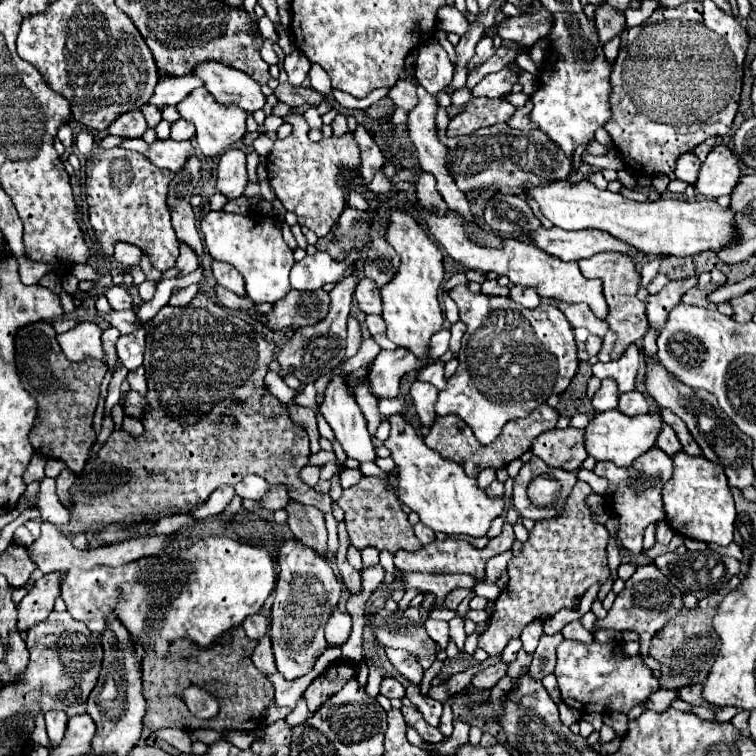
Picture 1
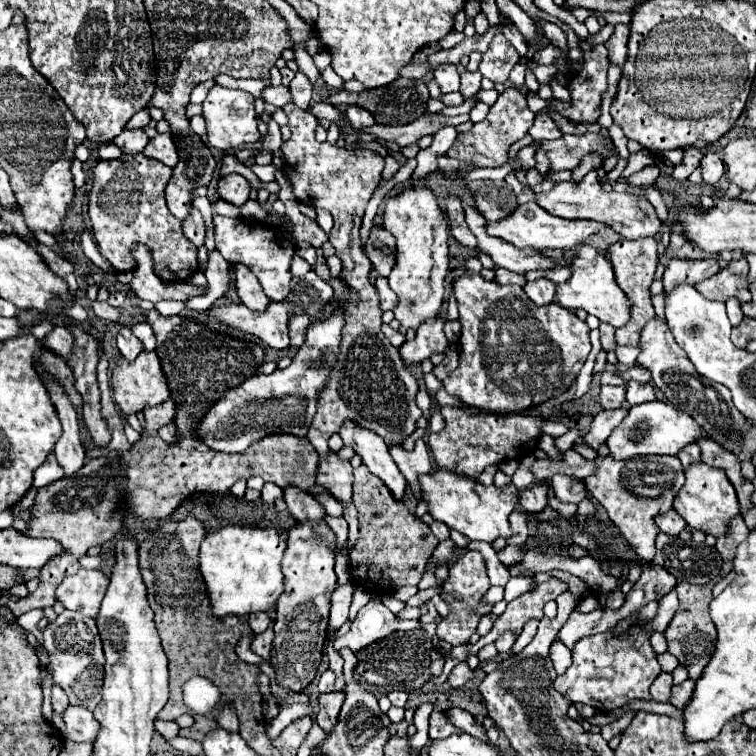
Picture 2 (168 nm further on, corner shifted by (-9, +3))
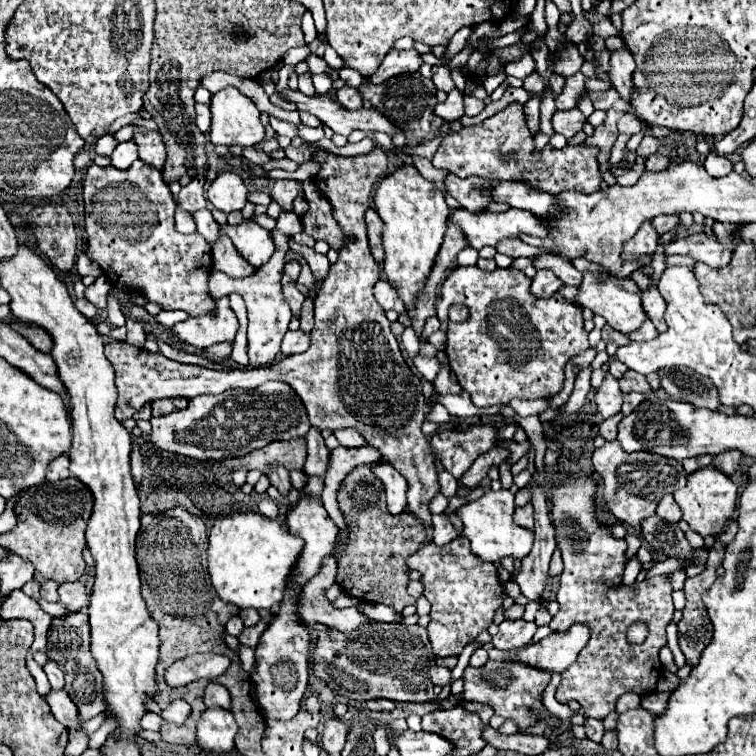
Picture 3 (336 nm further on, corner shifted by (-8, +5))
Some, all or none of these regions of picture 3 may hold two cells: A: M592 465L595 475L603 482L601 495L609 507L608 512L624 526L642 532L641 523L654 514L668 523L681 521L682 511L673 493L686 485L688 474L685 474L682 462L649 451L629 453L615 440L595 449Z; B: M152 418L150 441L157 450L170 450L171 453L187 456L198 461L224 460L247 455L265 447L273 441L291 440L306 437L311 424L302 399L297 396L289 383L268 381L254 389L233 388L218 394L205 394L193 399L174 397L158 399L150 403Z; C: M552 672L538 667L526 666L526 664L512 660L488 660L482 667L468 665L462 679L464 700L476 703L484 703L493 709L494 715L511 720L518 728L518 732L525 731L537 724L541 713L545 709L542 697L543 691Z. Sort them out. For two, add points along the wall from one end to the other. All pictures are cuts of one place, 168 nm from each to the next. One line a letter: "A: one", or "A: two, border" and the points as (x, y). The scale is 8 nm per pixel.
A: two, border (672, 494), (666, 494), (657, 503), (656, 513)
B: two, border (189, 400), (185, 408), (152, 417)
C: one

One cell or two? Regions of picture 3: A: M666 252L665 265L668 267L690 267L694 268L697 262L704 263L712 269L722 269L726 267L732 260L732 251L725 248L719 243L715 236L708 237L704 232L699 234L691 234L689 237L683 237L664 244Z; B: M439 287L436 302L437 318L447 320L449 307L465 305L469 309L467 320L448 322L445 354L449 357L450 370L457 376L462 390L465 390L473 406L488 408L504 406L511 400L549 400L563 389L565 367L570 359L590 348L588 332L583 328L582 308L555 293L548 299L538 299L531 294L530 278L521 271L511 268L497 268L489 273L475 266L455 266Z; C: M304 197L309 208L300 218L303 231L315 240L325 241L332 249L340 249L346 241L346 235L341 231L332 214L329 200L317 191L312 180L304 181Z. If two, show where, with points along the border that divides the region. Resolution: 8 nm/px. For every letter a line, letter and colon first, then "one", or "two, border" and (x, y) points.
A: two, border (667, 254), (685, 254), (696, 262)
B: one
C: one

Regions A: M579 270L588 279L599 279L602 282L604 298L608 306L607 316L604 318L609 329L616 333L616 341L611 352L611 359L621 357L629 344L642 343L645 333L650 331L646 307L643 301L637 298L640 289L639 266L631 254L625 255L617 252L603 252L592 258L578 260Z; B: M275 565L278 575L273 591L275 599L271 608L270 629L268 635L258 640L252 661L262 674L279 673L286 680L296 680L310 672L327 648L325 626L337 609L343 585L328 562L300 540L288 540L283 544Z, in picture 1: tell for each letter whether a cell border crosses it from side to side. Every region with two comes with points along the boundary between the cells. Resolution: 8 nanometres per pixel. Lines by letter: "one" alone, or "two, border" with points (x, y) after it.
A: one
B: two, border (268, 635), (273, 654), (278, 672)

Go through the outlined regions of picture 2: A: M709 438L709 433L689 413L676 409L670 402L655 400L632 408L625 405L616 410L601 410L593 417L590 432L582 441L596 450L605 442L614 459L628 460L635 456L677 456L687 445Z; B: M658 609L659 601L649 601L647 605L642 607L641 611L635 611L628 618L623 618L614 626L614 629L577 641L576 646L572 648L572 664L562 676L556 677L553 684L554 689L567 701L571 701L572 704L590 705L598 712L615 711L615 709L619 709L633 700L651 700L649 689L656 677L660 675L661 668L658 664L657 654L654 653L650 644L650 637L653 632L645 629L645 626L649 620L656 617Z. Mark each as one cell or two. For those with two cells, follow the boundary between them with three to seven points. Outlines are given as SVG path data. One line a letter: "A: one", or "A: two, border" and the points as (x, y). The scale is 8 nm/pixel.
A: two, border (629, 408), (625, 417), (607, 437), (606, 441)
B: one

